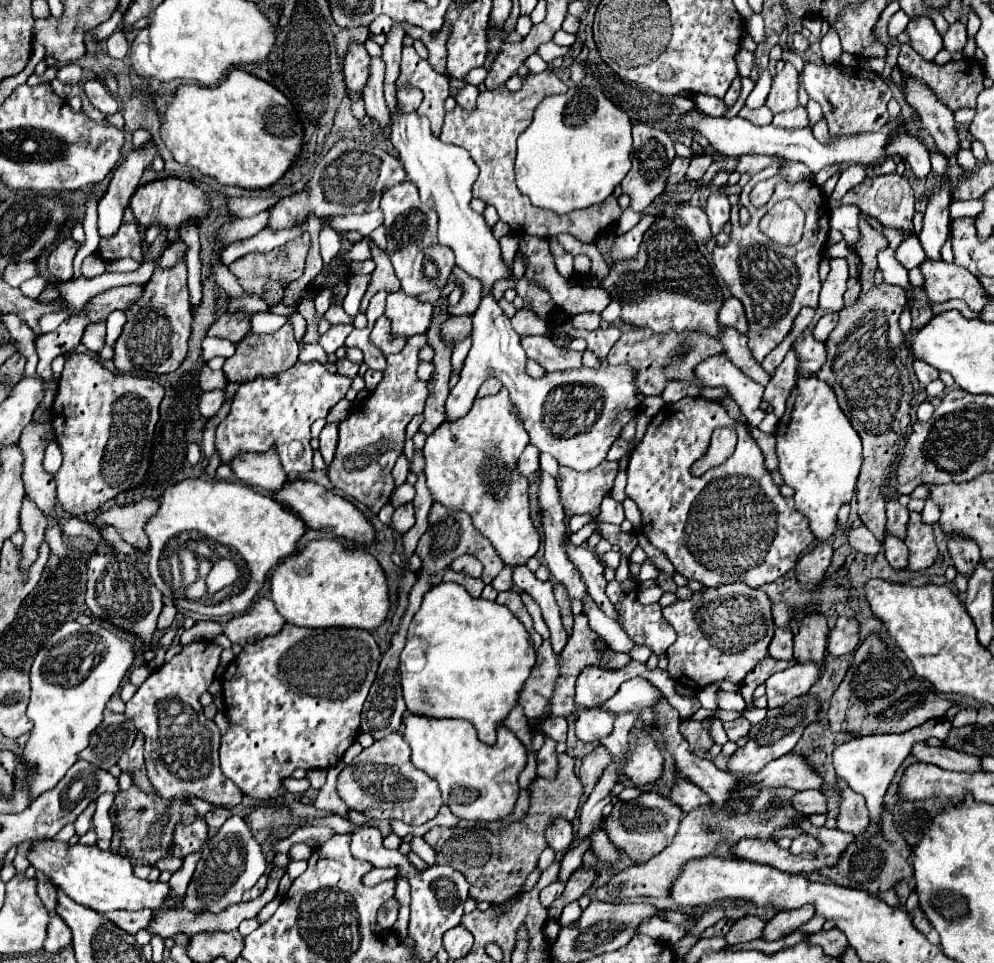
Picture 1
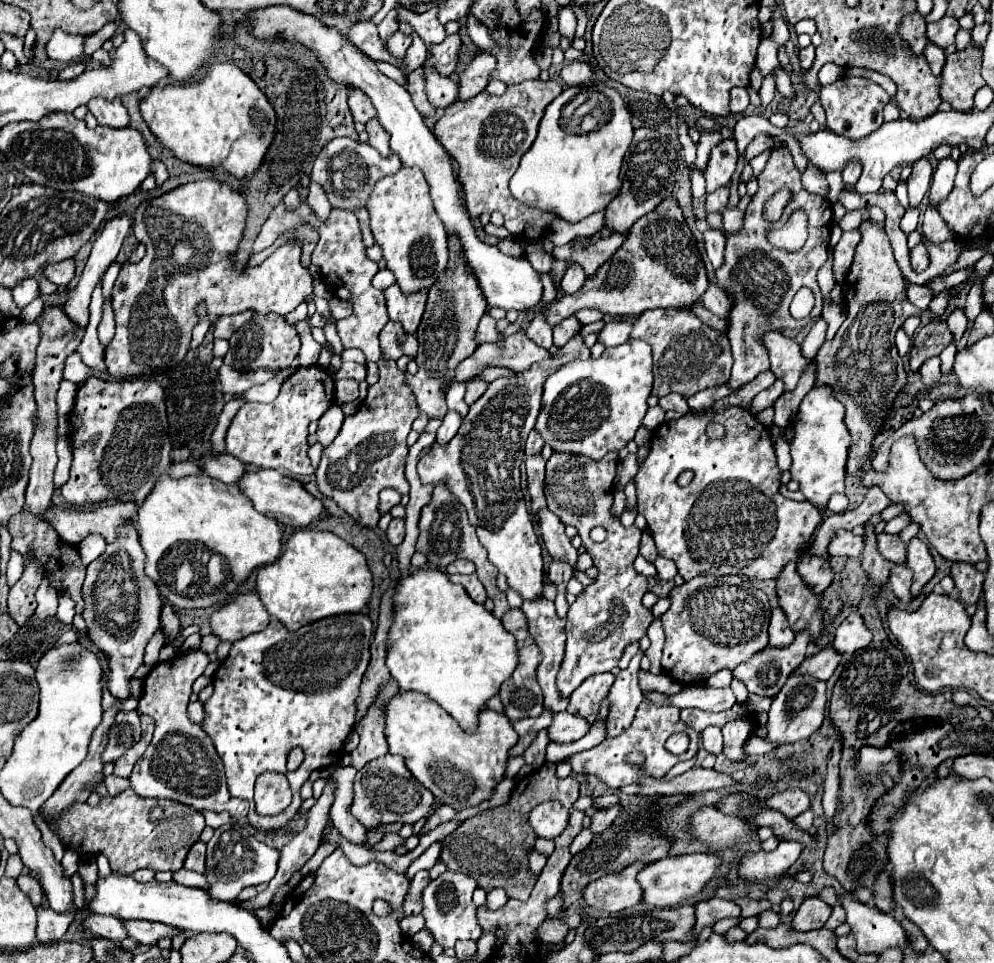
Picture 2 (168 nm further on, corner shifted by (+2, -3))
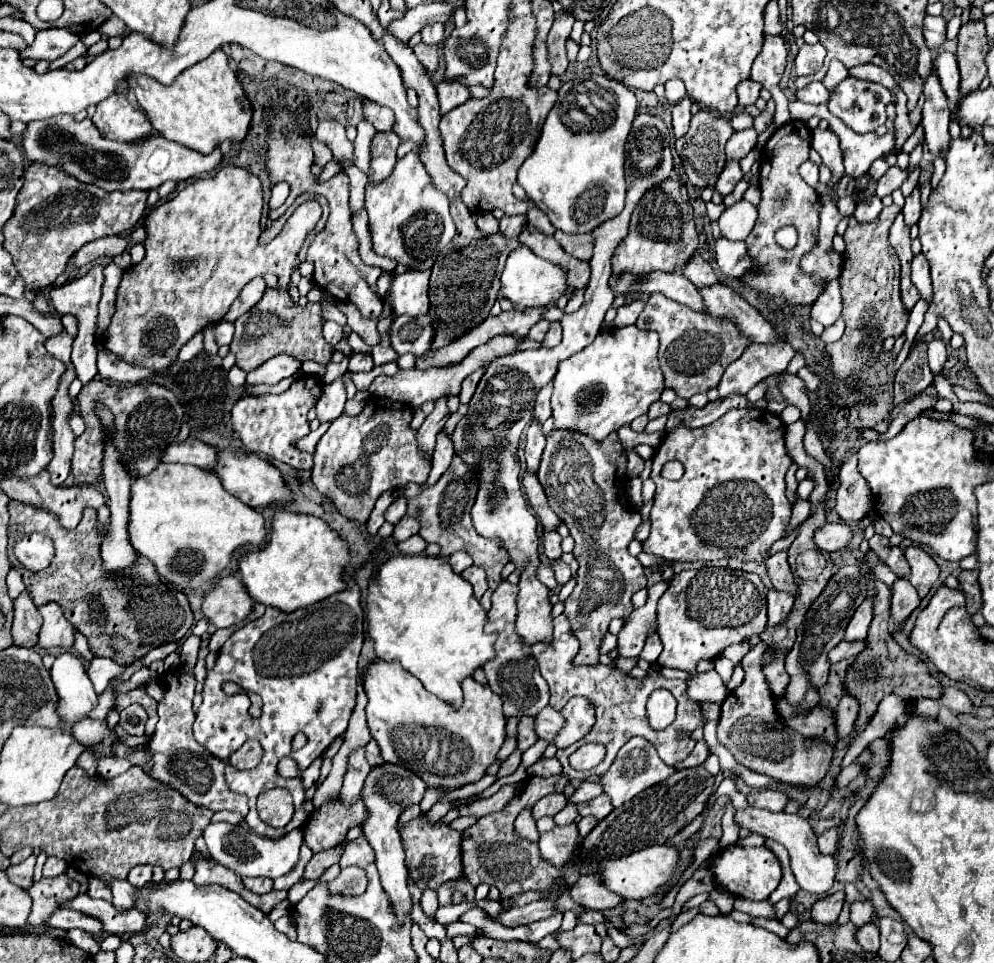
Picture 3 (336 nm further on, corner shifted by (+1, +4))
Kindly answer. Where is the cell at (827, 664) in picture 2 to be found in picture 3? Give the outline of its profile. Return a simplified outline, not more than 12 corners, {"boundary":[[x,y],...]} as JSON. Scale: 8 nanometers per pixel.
{"boundary":[[867,640],[839,642],[829,652],[829,662],[855,658],[867,646]]}

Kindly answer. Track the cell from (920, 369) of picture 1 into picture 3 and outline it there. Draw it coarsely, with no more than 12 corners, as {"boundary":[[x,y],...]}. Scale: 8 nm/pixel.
{"boundary":[[929,342],[929,366],[939,374],[947,362],[947,344]]}

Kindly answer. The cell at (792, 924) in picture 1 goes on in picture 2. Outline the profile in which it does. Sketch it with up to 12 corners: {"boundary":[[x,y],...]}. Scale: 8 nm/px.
{"boundary":[[808,897],[792,913],[794,931],[820,929],[832,907]]}

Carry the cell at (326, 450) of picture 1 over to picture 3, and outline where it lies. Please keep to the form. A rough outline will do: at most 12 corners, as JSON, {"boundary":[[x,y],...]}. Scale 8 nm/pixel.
{"boundary":[[343,376],[323,386],[317,418],[333,422],[347,402]]}

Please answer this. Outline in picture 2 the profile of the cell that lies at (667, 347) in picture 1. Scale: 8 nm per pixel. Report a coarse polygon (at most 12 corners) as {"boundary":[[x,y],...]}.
{"boundary":[[644,311],[652,395],[692,397],[730,379],[726,335],[694,313]]}

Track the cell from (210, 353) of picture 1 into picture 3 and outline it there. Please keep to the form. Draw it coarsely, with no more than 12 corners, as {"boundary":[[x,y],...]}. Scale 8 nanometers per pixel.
{"boundary":[[233,322],[215,326],[215,342],[229,346],[235,332]]}

